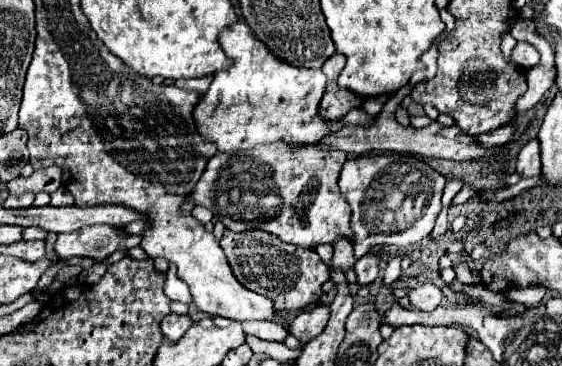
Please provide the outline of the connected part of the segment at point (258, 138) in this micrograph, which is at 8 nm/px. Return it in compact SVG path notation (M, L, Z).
M240 19L218 35L218 43L234 63L230 69L216 73L206 91L208 95L194 109L200 135L212 139L218 151L232 153L274 141L316 143L332 133L328 123L318 117L318 105L326 91L322 69L302 69L284 63Z

